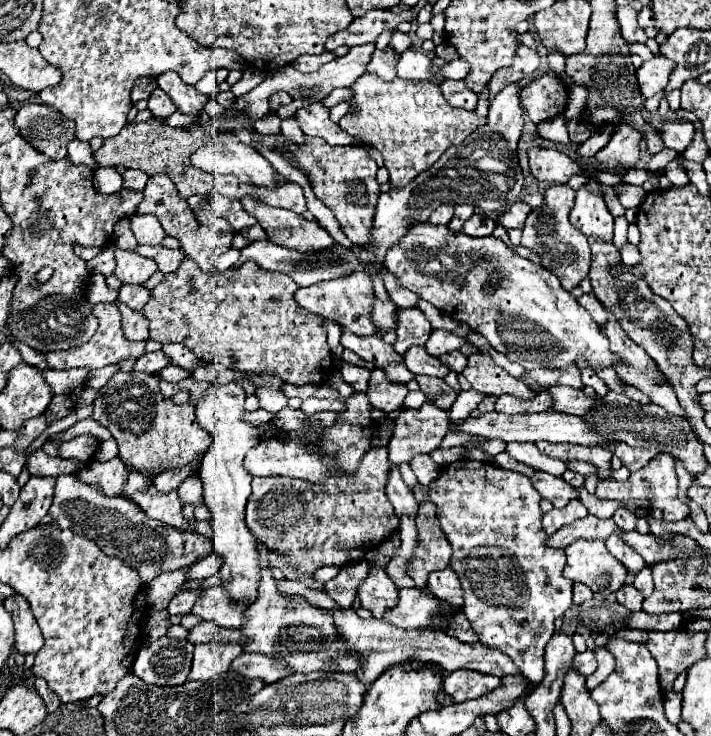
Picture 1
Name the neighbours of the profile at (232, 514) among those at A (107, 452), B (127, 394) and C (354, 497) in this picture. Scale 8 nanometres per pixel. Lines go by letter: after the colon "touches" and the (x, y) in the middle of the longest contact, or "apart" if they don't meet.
A: apart
B: touches (202, 427)
C: touches (244, 513)

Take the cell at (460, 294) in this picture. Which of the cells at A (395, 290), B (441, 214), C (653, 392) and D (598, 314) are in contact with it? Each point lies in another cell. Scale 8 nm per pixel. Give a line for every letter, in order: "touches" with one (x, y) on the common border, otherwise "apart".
A: touches (404, 286)
B: touches (436, 225)
C: touches (611, 349)
D: touches (588, 313)

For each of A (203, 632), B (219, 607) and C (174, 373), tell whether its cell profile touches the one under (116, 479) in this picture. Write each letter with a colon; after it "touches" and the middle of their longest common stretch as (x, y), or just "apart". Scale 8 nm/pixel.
A: apart
B: apart
C: apart

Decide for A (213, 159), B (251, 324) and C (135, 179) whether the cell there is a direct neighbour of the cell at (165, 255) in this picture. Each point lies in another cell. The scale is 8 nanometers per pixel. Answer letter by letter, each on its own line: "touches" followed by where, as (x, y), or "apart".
A: apart
B: touches (176, 268)
C: apart

